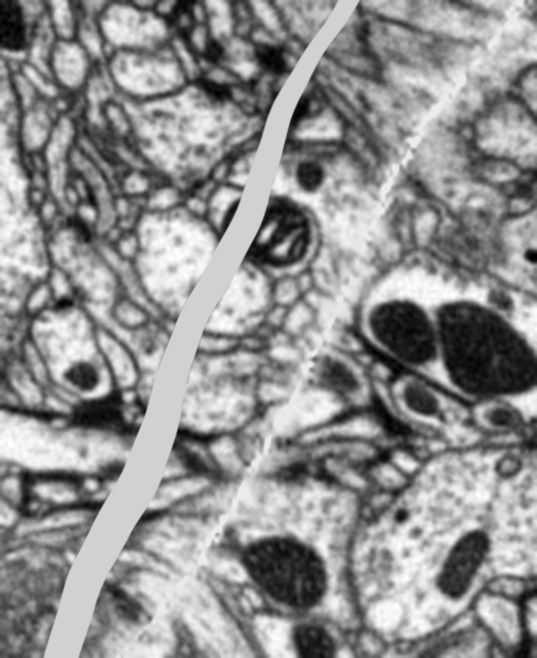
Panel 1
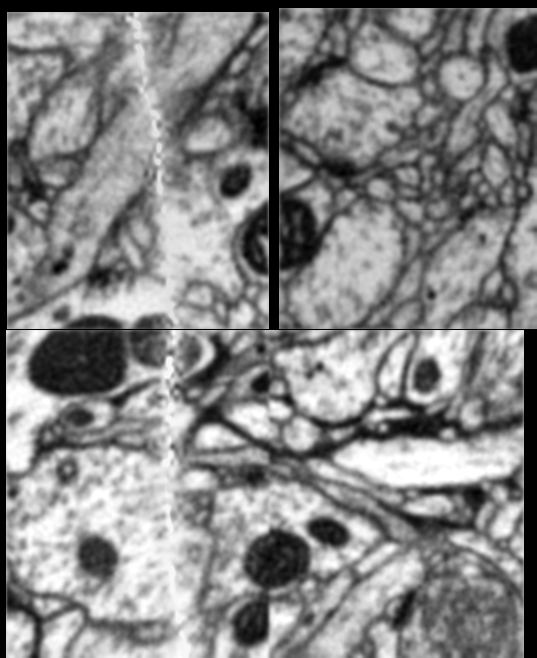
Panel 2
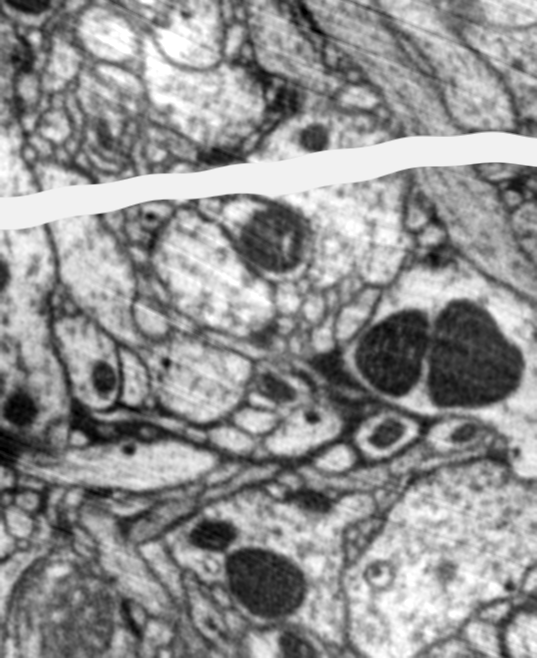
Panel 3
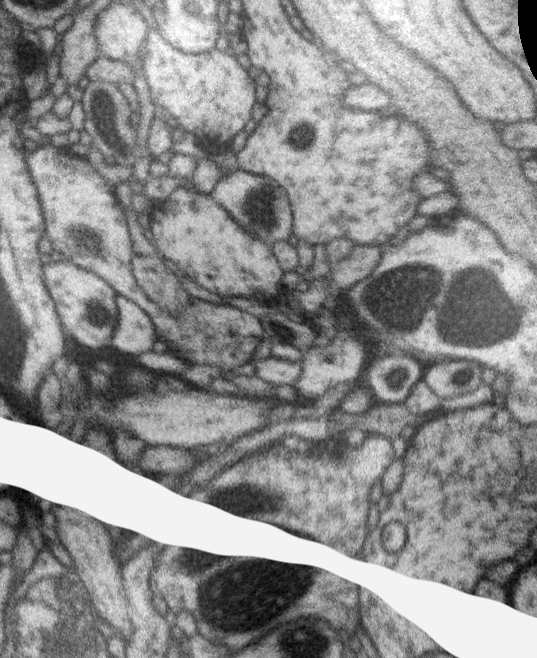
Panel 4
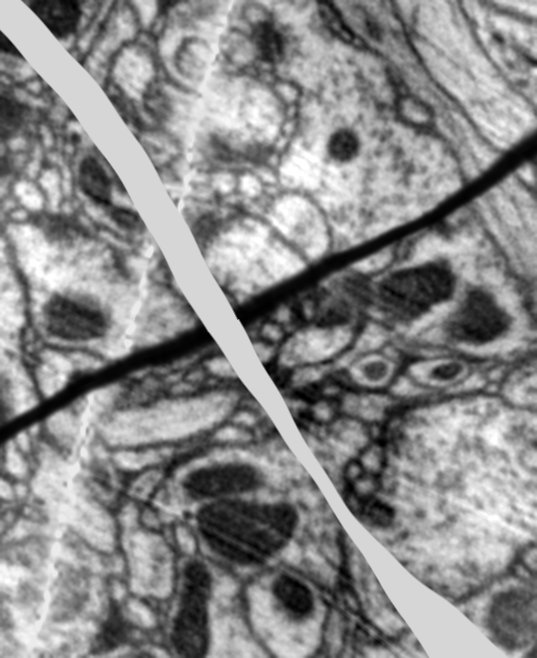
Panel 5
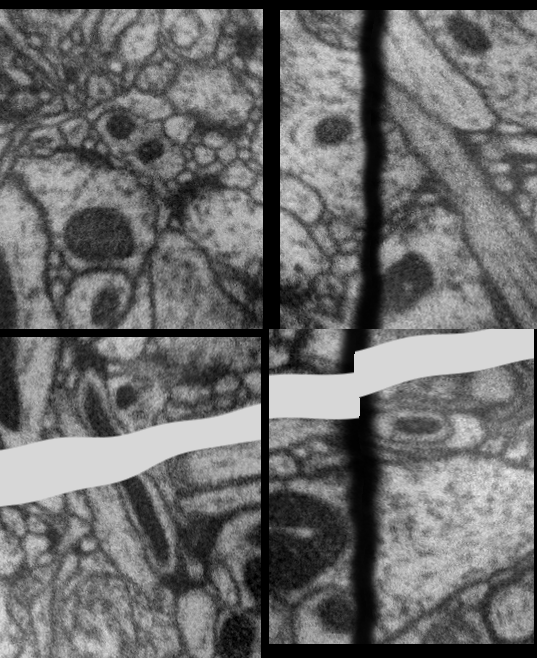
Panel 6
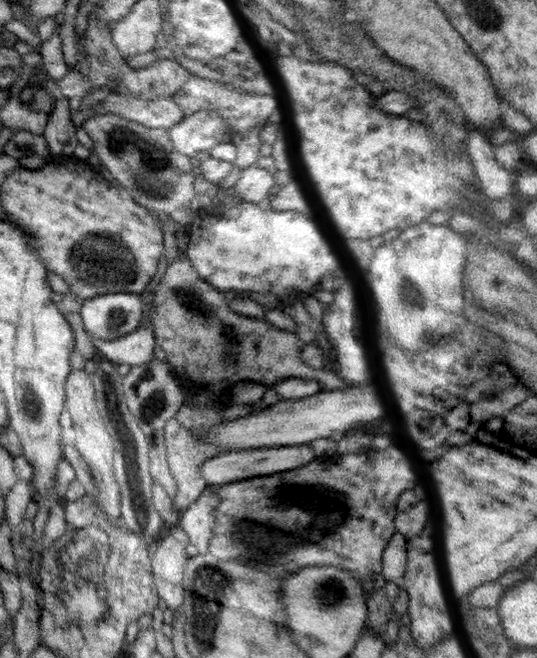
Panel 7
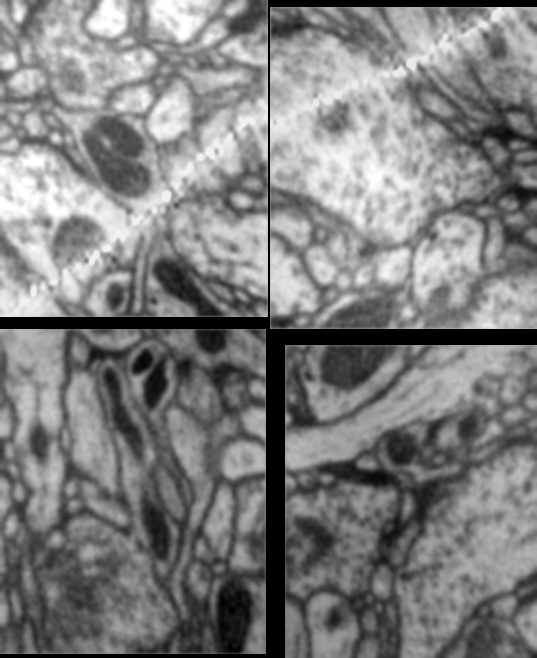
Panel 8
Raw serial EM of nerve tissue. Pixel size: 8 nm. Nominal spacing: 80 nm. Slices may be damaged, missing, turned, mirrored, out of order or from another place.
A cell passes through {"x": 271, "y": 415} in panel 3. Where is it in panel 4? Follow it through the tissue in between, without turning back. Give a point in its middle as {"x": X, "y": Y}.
{"x": 280, "y": 372}

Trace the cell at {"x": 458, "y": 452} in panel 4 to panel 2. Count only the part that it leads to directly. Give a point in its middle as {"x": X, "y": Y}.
{"x": 92, "y": 532}

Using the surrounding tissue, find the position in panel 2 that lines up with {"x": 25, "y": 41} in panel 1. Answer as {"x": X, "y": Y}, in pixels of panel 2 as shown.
{"x": 510, "y": 66}

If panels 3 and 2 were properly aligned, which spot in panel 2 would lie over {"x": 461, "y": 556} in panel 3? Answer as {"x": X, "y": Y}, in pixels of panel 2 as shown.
{"x": 79, "y": 541}

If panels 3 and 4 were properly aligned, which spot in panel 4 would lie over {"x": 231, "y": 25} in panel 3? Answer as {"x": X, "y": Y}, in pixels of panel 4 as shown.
{"x": 223, "y": 12}

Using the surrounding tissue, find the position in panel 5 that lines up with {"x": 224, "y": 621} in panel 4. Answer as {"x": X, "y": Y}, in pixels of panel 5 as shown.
{"x": 225, "y": 553}

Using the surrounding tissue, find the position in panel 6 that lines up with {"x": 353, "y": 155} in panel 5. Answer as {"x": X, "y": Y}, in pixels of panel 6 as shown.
{"x": 345, "y": 142}

